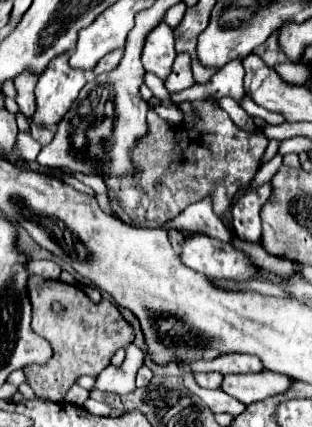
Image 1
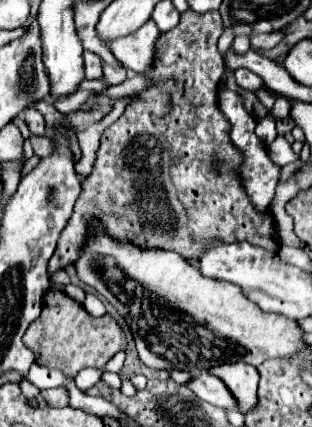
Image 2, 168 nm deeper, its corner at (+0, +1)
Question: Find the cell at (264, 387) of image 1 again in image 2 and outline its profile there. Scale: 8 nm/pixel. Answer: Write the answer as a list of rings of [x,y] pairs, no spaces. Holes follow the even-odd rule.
[[[202,372],[200,376],[192,378],[188,382],[188,386],[198,398],[202,398],[214,406],[230,408],[230,410],[236,408],[236,398],[232,396],[232,392],[228,392],[228,386],[208,372]]]

